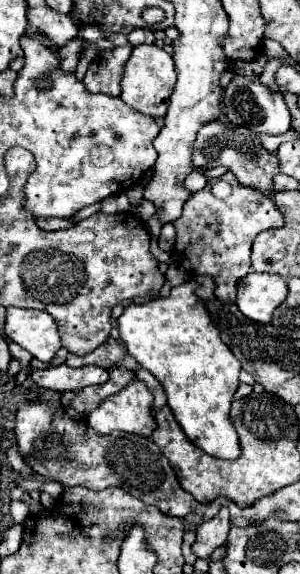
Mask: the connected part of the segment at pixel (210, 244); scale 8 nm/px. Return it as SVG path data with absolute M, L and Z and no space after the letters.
M234 173L210 179L208 185L184 203L184 213L174 221L176 261L190 273L208 275L216 283L216 297L236 301L236 287L250 271L250 247L258 233L284 225L276 203L260 191L240 185Z

